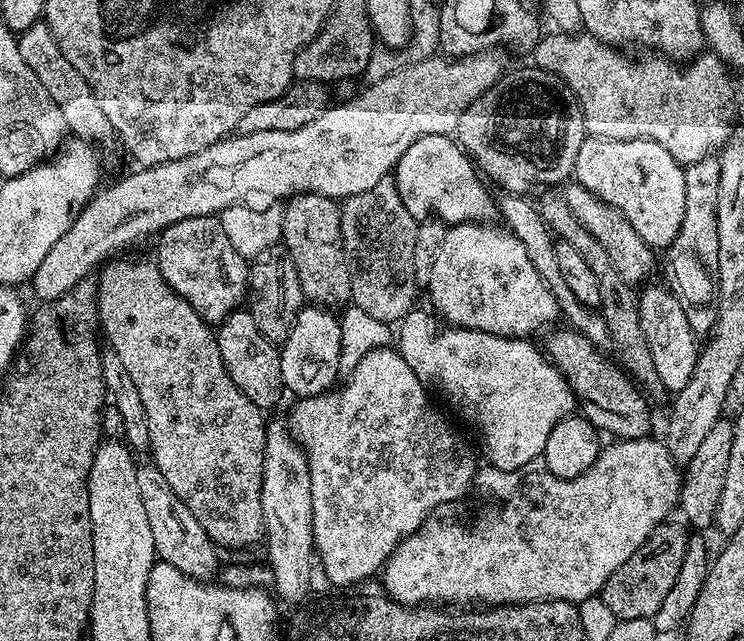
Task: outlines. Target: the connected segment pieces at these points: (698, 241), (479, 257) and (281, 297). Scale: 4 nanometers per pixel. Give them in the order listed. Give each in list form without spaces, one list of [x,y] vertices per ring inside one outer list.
[[[709,158],[702,162],[694,162],[684,168],[684,177],[686,178],[686,214],[682,214],[682,226],[674,238],[674,242],[668,245],[666,255],[668,255],[668,280],[667,287],[672,289],[672,293],[678,298],[678,302],[683,306],[684,311],[689,314],[700,312],[703,308],[711,309],[716,299],[716,283],[718,282],[718,180],[719,180],[719,162],[716,158]]]
[[[492,222],[453,224],[447,229],[442,250],[430,270],[426,295],[432,299],[431,307],[435,315],[451,327],[469,328],[495,336],[535,337],[535,332],[543,333],[561,319],[560,307],[554,294],[550,294],[546,282],[542,282],[538,270],[534,270],[534,262],[530,262],[526,255],[526,246],[522,246],[522,242],[518,242],[518,238],[507,227],[495,228],[494,225]]]
[[[283,243],[267,248],[261,256],[251,261],[248,269],[246,309],[253,316],[262,337],[277,346],[283,344],[294,326],[296,316],[305,304],[302,282],[298,282],[298,270],[294,270],[294,258],[290,258]]]

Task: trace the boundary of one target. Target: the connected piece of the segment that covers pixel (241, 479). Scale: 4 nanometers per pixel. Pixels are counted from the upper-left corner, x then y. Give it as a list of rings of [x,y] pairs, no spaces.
[[[116,258],[105,263],[98,272],[96,308],[100,312],[99,331],[102,333],[103,339],[104,336],[108,339],[108,344],[112,347],[109,348],[111,355],[116,356],[118,362],[122,362],[122,366],[126,366],[126,374],[130,374],[130,378],[134,381],[134,387],[138,390],[138,398],[142,398],[142,406],[146,406],[146,422],[148,423],[146,443],[152,447],[150,458],[158,466],[158,470],[162,470],[162,478],[166,478],[166,482],[170,482],[174,494],[178,494],[178,498],[182,498],[182,502],[186,502],[190,514],[194,514],[194,518],[198,518],[198,522],[202,522],[202,530],[206,530],[208,537],[221,549],[248,548],[251,544],[258,543],[259,540],[261,543],[265,539],[262,490],[260,489],[264,447],[268,433],[268,424],[266,419],[264,420],[265,413],[254,402],[250,402],[250,399],[246,398],[246,394],[234,384],[233,378],[228,376],[226,366],[223,365],[222,354],[219,353],[219,342],[213,325],[204,321],[198,314],[198,310],[194,310],[194,306],[190,306],[190,302],[186,302],[186,298],[182,298],[170,287],[166,278],[162,278],[162,274],[156,269],[155,263],[148,261],[147,264],[144,260],[120,259]]]

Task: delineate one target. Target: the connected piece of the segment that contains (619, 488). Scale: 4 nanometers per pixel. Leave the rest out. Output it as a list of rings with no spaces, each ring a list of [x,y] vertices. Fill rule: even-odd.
[[[645,438],[642,440],[616,440],[612,445],[601,447],[598,458],[578,478],[567,480],[558,478],[547,470],[539,470],[533,476],[525,475],[518,487],[512,489],[510,495],[497,512],[489,514],[485,520],[480,520],[471,528],[468,524],[457,522],[452,527],[452,606],[499,606],[501,604],[533,604],[535,600],[565,600],[579,605],[580,600],[599,597],[600,591],[606,586],[610,574],[650,538],[656,527],[669,519],[671,512],[677,511],[680,502],[681,469],[672,461],[668,445],[663,439]]]

